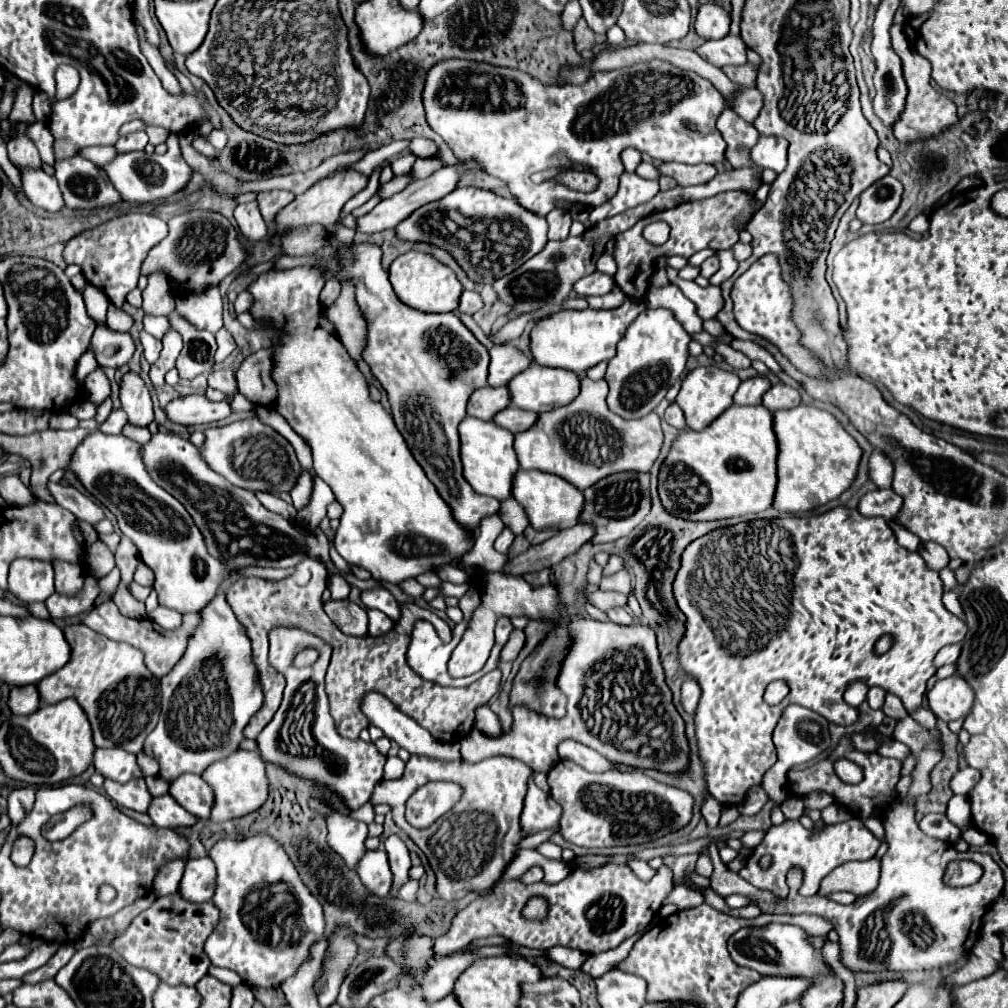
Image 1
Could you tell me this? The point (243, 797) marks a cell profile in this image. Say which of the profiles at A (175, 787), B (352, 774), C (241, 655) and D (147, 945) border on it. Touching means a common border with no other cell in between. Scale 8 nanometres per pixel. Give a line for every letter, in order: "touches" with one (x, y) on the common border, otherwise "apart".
A: touches (212, 791)
B: touches (261, 757)
C: touches (219, 759)
D: apart

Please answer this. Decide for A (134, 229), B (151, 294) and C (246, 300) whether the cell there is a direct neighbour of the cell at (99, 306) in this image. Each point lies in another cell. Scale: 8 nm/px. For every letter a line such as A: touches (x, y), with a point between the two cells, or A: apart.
A: touches (99, 290)
B: apart
C: apart

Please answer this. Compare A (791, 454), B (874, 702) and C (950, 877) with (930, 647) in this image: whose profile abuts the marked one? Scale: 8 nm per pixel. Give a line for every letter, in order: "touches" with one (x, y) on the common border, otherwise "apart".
A: touches (790, 514)
B: touches (880, 687)
C: apart

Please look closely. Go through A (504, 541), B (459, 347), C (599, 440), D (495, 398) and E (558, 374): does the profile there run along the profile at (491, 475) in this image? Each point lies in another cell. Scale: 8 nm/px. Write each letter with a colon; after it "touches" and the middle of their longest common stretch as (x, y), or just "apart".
A: apart
B: touches (461, 467)
C: touches (514, 452)
D: touches (478, 418)
E: apart

